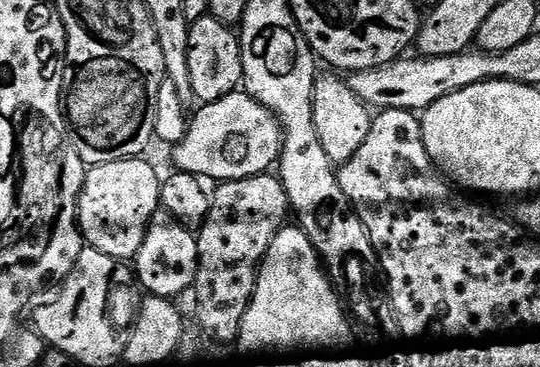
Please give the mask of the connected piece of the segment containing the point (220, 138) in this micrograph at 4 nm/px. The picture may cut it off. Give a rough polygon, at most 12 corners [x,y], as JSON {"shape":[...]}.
{"shape":[[240,89],[190,116],[175,171],[248,179],[278,164],[283,128]]}

